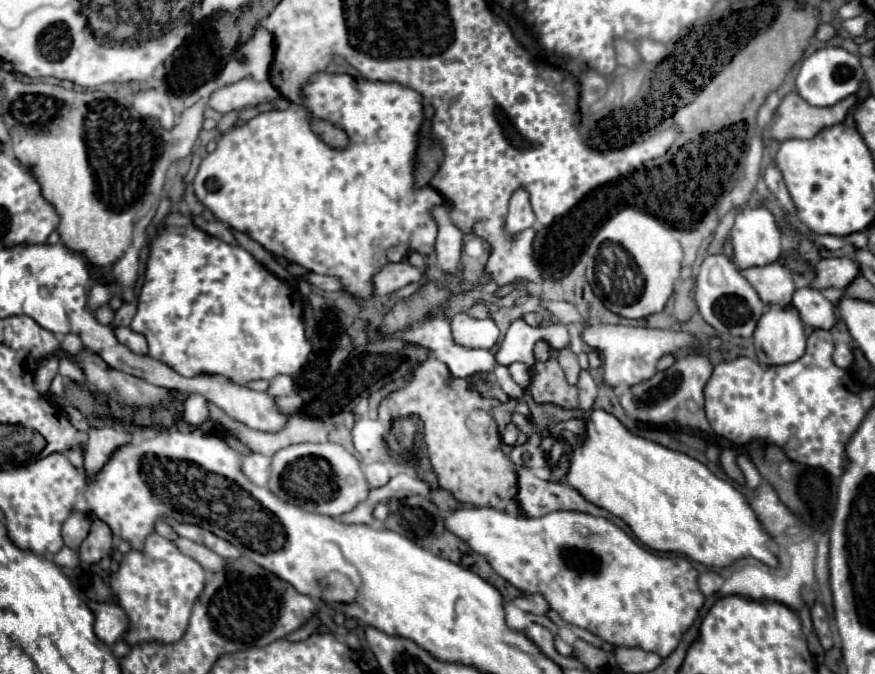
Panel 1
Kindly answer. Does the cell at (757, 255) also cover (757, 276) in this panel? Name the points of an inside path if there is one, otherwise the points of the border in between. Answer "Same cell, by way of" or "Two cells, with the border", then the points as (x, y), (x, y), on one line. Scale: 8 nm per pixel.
Two cells, with the border (741, 272), (744, 270), (749, 270), (751, 267), (769, 266), (771, 263), (775, 263), (779, 260)

